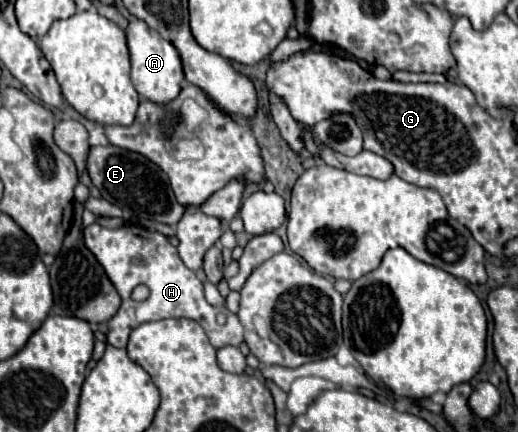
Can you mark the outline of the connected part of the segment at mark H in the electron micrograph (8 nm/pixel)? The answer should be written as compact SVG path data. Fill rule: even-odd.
M95 222L83 230L83 238L87 248L91 248L95 258L105 268L109 280L115 284L123 300L117 314L107 322L109 326L107 342L111 346L125 348L129 342L129 334L133 332L135 326L143 322L165 320L165 318L191 318L199 322L215 348L239 346L245 340L245 328L239 322L239 318L231 314L225 306L217 308L205 300L203 284L197 280L195 272L189 270L179 260L179 254L175 246L171 246L167 236L159 232L151 232L137 224L125 224L117 230L109 230ZM139 284L145 284L151 290L145 302L135 302L131 298L131 290Z

